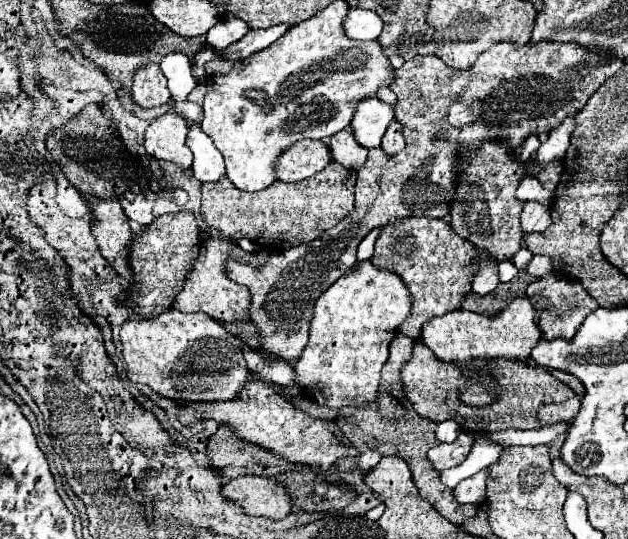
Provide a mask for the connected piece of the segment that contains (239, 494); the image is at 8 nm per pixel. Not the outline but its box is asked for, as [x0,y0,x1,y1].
[223,476,291,520]

